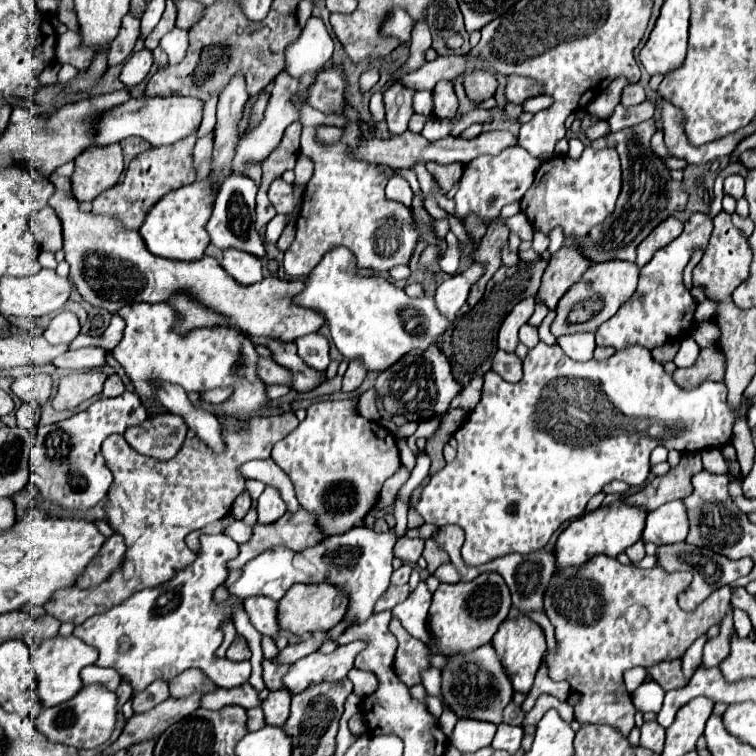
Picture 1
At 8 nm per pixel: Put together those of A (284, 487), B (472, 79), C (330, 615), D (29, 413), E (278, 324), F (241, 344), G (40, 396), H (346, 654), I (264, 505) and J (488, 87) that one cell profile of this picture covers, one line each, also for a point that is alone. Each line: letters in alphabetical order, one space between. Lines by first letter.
A
B J
C
D
E
F
G
H
I

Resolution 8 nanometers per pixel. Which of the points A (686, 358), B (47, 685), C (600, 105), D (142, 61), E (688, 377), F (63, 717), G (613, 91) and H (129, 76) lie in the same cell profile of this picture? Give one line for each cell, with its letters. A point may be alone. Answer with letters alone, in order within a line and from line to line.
A
B
C G
D H
E
F

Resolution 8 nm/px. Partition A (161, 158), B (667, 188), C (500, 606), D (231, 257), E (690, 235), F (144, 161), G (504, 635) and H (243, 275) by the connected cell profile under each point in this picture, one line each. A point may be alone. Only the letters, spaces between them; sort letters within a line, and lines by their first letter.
A F
B
C
D H
E
G

